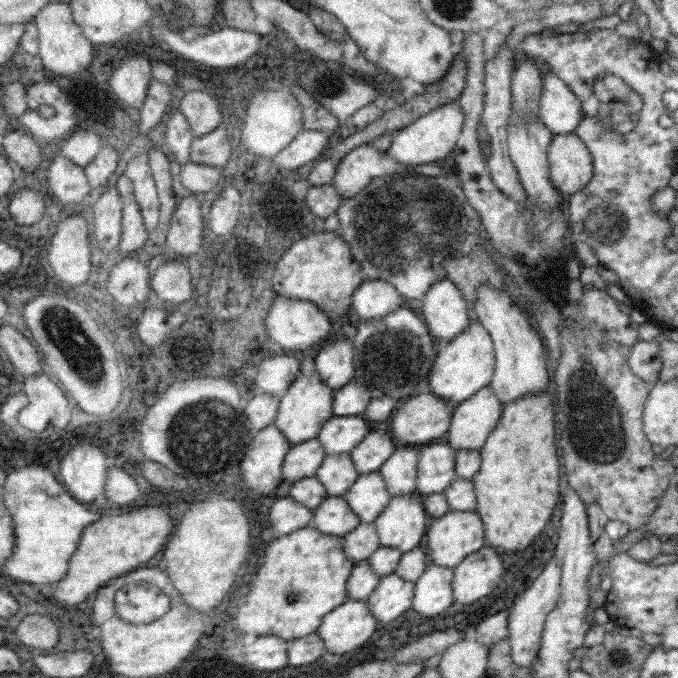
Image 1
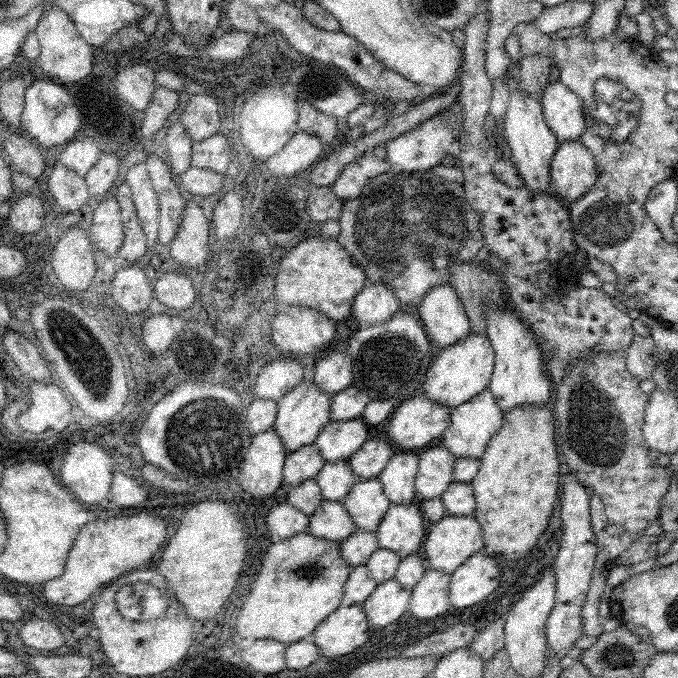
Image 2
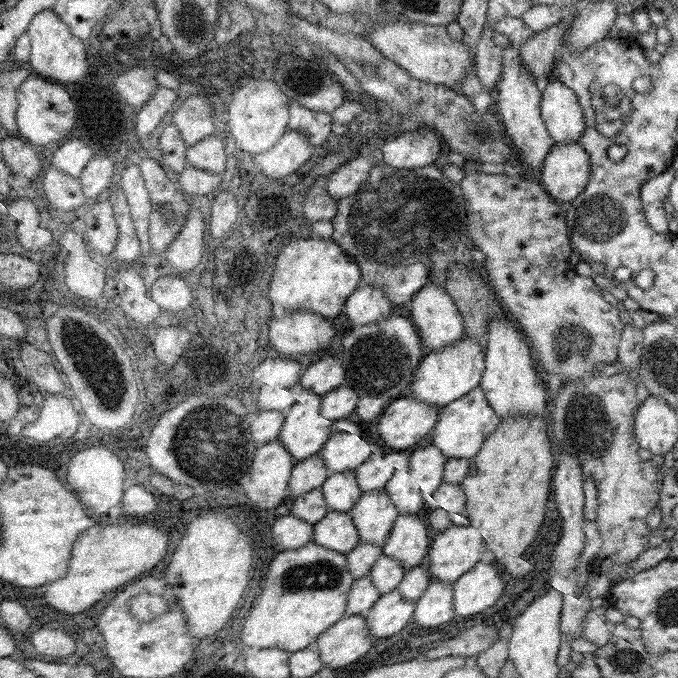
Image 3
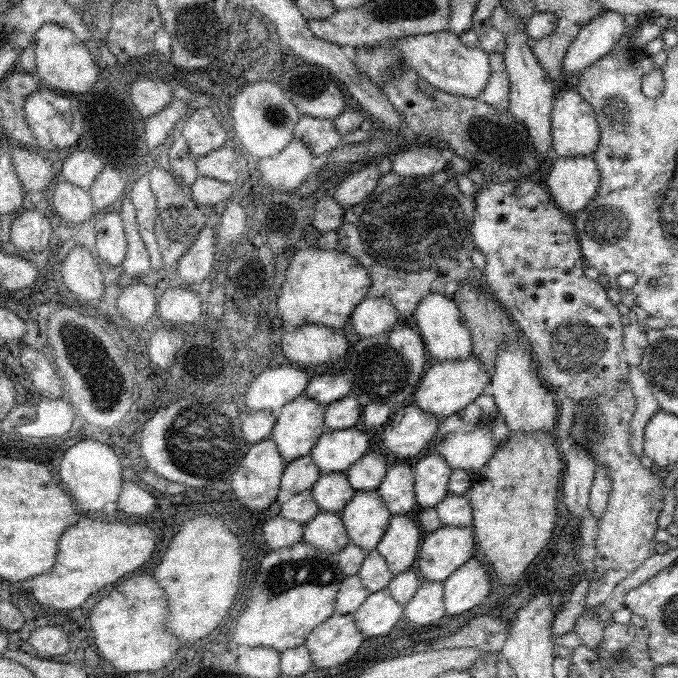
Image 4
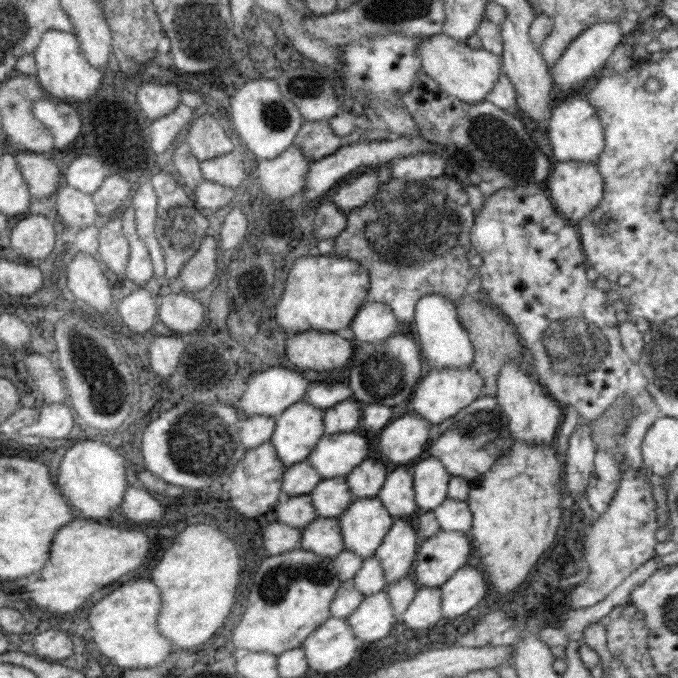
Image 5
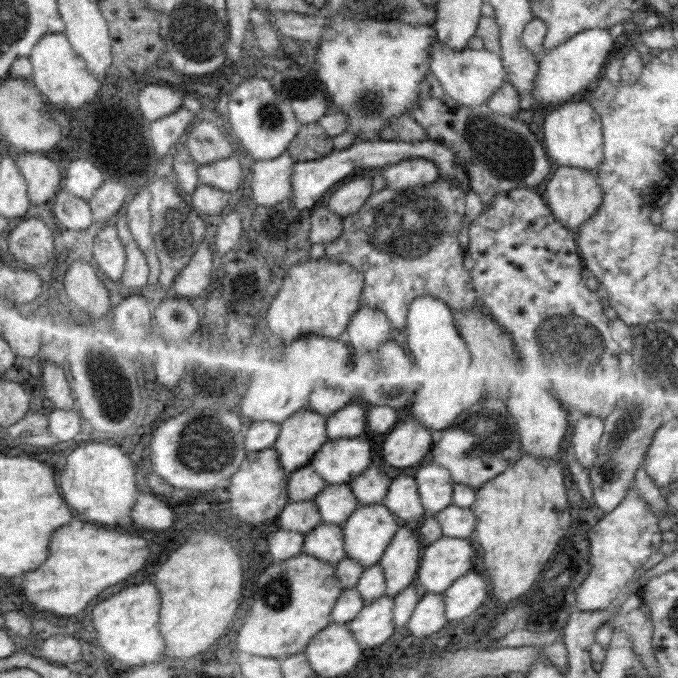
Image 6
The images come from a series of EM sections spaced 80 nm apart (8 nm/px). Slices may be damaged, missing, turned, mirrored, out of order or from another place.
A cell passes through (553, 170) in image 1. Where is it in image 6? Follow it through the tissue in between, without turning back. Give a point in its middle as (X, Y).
(571, 194)

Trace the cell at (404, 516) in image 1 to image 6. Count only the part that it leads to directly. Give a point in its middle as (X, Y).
(400, 562)

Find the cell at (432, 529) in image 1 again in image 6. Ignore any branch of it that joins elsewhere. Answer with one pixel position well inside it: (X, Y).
(447, 559)

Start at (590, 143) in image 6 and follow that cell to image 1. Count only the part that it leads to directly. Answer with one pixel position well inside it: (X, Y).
(560, 110)

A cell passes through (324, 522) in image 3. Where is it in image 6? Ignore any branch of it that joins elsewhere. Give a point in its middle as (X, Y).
(326, 541)

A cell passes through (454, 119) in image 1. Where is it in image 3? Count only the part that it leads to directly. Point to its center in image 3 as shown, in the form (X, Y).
(419, 148)

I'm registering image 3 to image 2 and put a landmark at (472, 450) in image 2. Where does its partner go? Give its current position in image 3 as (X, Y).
(465, 445)

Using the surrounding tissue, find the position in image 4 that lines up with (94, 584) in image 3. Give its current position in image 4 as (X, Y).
(87, 579)

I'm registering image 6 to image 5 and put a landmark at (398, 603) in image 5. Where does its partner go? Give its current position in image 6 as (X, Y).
(404, 604)

